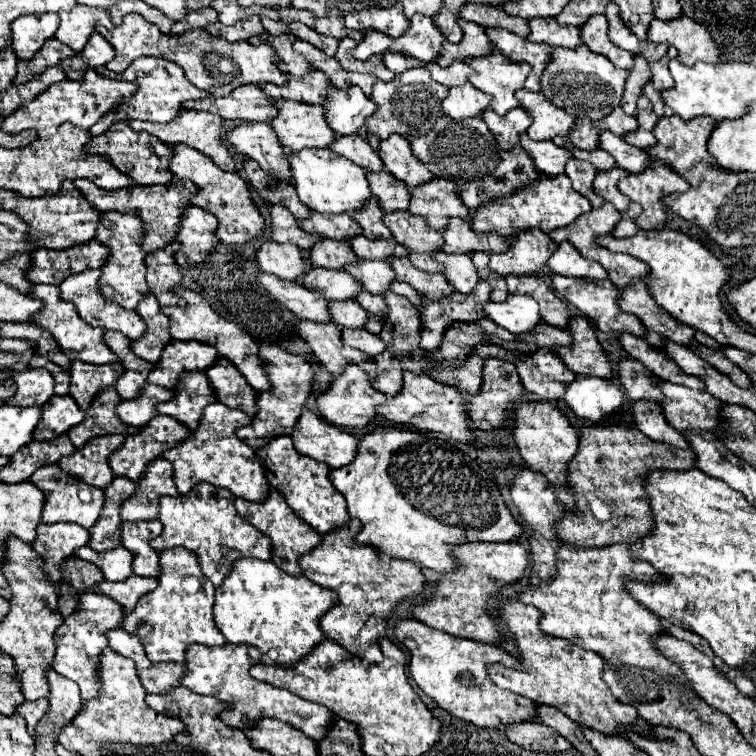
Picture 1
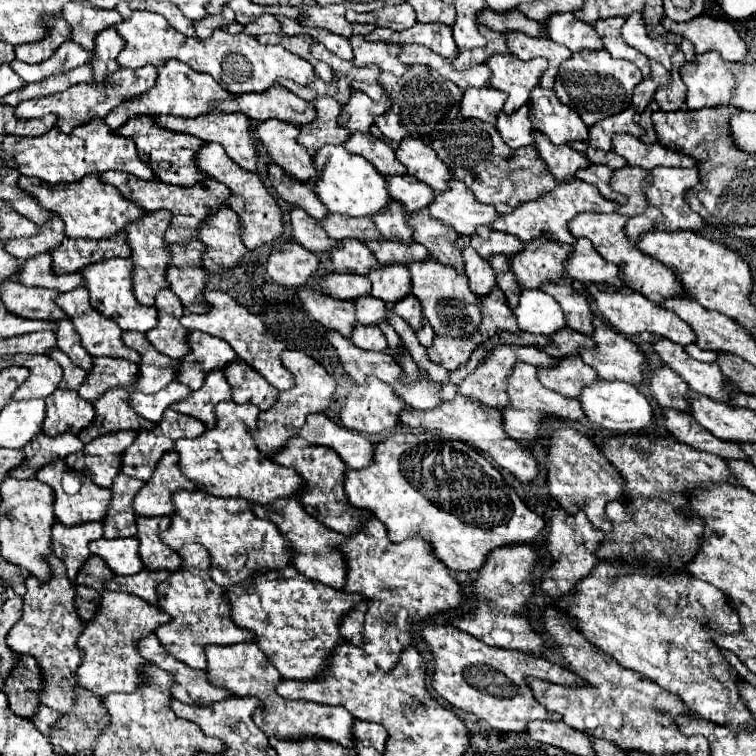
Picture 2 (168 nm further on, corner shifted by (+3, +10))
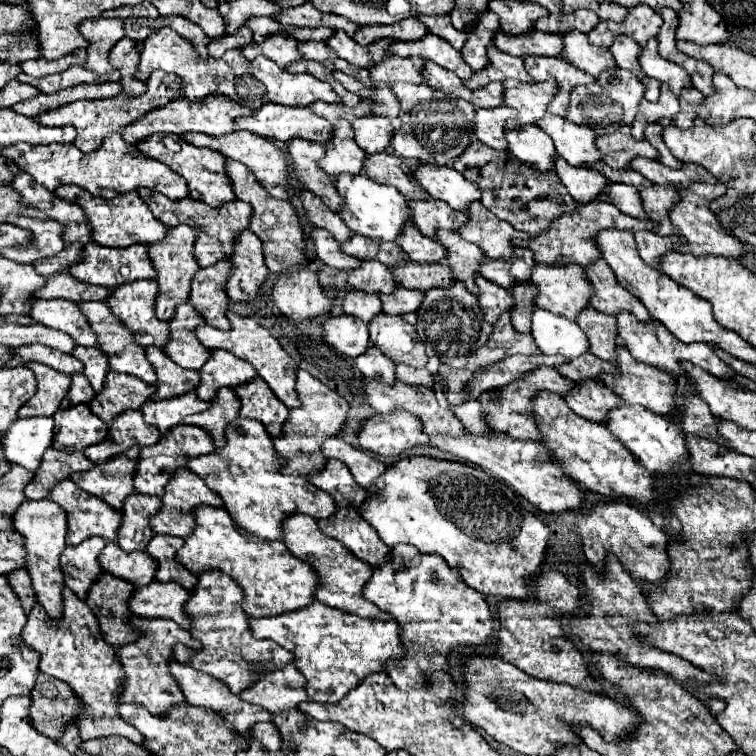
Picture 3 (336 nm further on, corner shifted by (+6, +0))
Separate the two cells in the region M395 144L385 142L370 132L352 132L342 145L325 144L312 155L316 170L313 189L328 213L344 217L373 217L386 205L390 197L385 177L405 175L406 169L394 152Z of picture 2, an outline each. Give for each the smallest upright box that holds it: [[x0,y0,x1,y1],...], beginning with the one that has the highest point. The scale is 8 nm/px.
[[343,132,406,176],[312,145,390,217]]

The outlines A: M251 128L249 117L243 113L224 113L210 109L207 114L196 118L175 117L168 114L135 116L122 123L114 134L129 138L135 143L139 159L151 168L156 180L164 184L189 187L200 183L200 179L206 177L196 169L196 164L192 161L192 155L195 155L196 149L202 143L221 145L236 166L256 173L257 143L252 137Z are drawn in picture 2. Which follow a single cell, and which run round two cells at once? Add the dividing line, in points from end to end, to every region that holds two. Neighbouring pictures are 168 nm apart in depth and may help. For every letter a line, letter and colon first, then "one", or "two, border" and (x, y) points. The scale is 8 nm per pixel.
A: two, border (152, 116), (152, 119), (163, 128), (195, 135), (202, 142)

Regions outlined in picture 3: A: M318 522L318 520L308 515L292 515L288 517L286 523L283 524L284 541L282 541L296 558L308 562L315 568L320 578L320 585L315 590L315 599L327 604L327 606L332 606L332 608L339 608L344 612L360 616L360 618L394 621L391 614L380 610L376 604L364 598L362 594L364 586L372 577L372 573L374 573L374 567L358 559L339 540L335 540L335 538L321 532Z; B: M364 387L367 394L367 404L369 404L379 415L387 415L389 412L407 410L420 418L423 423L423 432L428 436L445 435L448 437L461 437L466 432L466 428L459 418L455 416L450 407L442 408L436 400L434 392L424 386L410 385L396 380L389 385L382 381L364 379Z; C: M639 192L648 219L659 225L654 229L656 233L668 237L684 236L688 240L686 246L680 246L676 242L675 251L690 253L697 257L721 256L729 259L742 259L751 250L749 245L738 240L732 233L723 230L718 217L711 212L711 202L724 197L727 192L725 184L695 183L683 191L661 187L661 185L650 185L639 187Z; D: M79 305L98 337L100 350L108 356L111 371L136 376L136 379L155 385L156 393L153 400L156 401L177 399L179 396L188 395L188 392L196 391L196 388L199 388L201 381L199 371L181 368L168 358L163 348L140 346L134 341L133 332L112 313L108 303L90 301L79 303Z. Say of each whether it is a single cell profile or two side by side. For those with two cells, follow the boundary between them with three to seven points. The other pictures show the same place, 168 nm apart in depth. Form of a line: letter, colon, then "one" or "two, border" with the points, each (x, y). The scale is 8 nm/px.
A: one
B: one
C: two, border (677, 191), (680, 198), (671, 209), (669, 215), (669, 220), (675, 228), (676, 235)
D: two, border (146, 348), (145, 355), (155, 372), (156, 384)

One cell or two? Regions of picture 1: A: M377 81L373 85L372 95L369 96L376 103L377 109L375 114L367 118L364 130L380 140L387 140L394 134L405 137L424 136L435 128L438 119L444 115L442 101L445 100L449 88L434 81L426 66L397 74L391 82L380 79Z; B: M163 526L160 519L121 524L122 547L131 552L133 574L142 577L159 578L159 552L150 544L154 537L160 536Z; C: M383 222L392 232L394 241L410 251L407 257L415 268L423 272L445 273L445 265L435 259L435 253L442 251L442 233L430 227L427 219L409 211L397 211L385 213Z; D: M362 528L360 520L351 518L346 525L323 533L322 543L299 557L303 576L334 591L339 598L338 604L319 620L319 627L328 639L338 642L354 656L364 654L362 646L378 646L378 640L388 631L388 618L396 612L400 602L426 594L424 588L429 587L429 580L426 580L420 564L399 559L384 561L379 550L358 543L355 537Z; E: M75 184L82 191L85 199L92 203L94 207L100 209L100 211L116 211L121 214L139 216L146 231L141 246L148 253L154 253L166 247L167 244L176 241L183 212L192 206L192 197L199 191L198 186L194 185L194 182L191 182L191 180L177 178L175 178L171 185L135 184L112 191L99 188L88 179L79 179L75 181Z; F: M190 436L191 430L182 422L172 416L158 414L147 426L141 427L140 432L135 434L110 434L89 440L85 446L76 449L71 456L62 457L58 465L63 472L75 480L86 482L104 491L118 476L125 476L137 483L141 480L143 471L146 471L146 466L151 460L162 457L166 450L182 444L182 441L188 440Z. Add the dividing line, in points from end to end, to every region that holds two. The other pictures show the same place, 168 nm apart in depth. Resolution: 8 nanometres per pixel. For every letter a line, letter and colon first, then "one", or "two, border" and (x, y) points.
A: one
B: one
C: one
D: one
E: one
F: two, border (126, 435), (125, 440), (108, 458), (109, 468), (115, 476)

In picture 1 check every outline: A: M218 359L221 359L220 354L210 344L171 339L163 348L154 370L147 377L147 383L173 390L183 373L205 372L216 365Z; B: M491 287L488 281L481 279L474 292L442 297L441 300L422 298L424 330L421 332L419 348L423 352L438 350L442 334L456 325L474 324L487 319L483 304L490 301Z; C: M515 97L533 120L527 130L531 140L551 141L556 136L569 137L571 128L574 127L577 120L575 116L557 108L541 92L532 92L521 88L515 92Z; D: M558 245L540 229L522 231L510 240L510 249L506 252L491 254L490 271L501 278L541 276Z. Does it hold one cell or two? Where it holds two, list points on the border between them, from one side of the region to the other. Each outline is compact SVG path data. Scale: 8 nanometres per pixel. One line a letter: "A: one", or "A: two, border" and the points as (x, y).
A: one
B: one
C: one
D: one

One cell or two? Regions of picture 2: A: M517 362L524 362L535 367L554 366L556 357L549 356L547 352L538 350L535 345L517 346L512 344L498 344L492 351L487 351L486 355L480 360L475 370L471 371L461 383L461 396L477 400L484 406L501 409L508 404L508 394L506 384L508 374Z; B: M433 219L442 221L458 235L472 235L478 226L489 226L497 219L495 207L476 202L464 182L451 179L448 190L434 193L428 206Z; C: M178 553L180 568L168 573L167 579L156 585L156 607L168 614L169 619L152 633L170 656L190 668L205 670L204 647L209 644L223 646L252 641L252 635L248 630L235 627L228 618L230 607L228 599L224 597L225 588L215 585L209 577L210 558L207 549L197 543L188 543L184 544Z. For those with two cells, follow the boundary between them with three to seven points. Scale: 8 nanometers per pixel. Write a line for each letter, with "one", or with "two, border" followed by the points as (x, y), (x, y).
A: one
B: one
C: one

